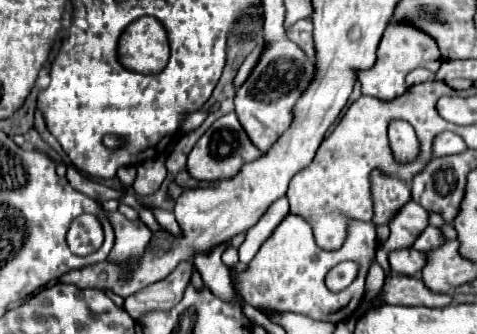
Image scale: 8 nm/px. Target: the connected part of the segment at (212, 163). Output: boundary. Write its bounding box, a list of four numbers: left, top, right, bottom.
[187,114,263,182]

